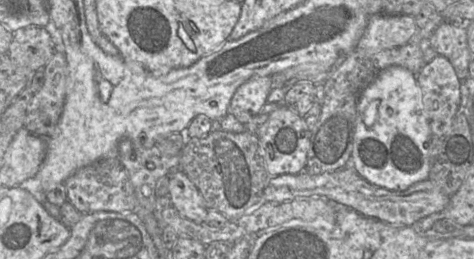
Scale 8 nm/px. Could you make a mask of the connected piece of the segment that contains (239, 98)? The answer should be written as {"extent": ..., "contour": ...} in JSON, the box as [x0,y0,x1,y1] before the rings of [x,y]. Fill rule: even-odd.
{"extent":[229,76,271,124],"contour":[[[254,76],[240,85],[229,104],[231,113],[240,123],[246,124],[267,103],[271,90],[270,76]]]}

